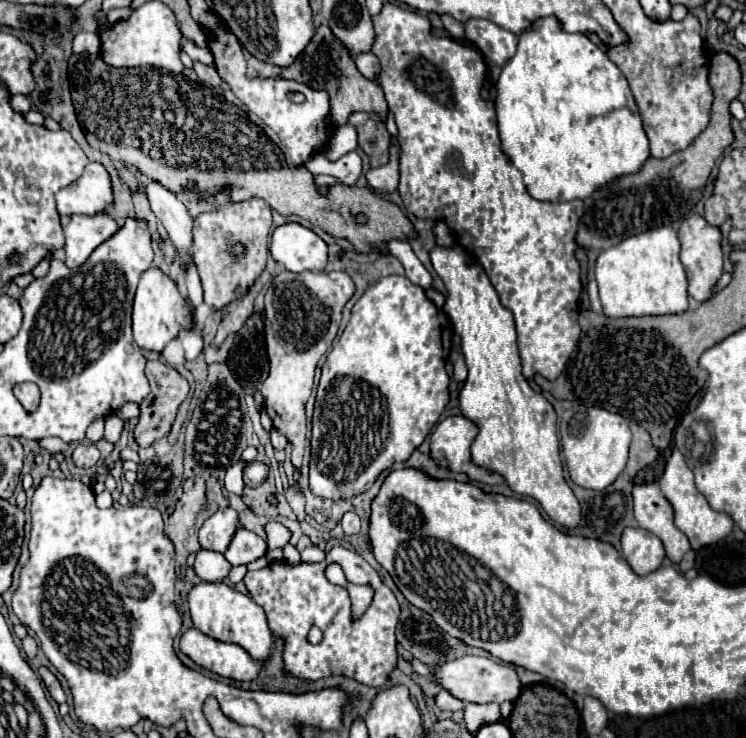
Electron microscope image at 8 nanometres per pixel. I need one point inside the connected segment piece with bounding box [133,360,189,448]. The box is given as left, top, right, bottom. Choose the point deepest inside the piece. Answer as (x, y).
(168, 388)

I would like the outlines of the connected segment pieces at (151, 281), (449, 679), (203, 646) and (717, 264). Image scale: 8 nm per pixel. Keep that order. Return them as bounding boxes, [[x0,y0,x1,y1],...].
[[133,266,193,352],[433,656,523,704],[179,628,263,680],[679,214,723,302]]

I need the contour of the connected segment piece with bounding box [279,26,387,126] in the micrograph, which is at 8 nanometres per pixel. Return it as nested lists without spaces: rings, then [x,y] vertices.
[[[327,26],[317,28],[315,36],[299,54],[299,58],[285,70],[281,70],[279,78],[301,82],[313,90],[327,90],[329,104],[331,104],[331,124],[343,126],[347,124],[349,116],[353,112],[373,112],[381,118],[381,122],[387,122],[387,102],[383,98],[383,92],[377,82],[367,80],[355,66],[355,56],[339,42]]]

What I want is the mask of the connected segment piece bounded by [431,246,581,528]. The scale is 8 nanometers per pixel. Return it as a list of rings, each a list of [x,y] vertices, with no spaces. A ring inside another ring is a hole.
[[[455,246],[435,248],[431,262],[449,292],[443,310],[461,336],[461,352],[469,368],[469,376],[459,394],[459,408],[479,428],[471,446],[473,464],[501,474],[513,492],[535,498],[555,524],[575,528],[581,520],[581,506],[563,478],[557,414],[553,404],[543,394],[537,394],[521,374],[511,310],[501,304],[485,270],[469,260],[467,250]]]

